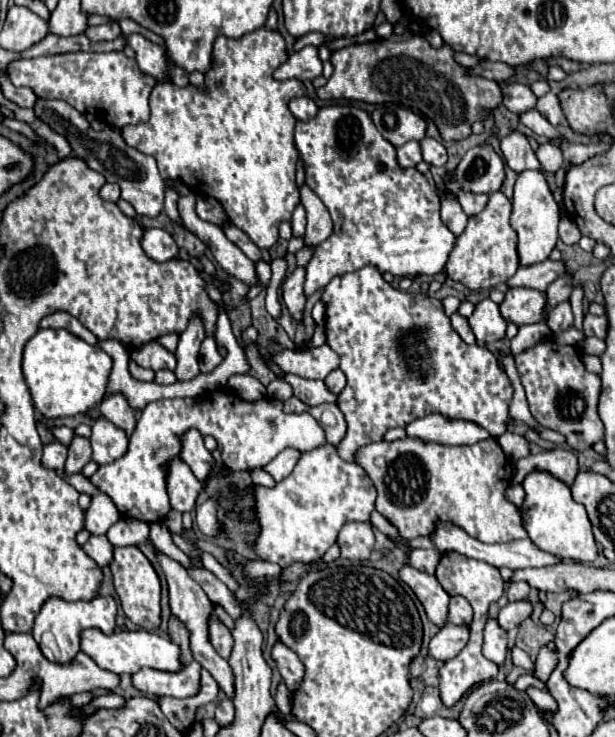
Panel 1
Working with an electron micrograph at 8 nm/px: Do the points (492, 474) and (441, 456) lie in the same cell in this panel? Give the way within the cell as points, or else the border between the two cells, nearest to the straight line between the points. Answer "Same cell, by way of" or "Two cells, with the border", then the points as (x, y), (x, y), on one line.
Same cell, by way of (474, 466)

